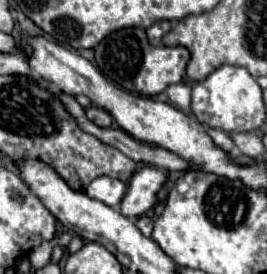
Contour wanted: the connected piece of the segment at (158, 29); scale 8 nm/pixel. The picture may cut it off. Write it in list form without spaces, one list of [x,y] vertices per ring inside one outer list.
[[[167,20],[156,22],[146,30],[146,32],[148,32],[148,40],[150,40],[150,44],[154,44],[154,46],[162,46],[163,35],[171,29],[169,23],[170,22]]]

